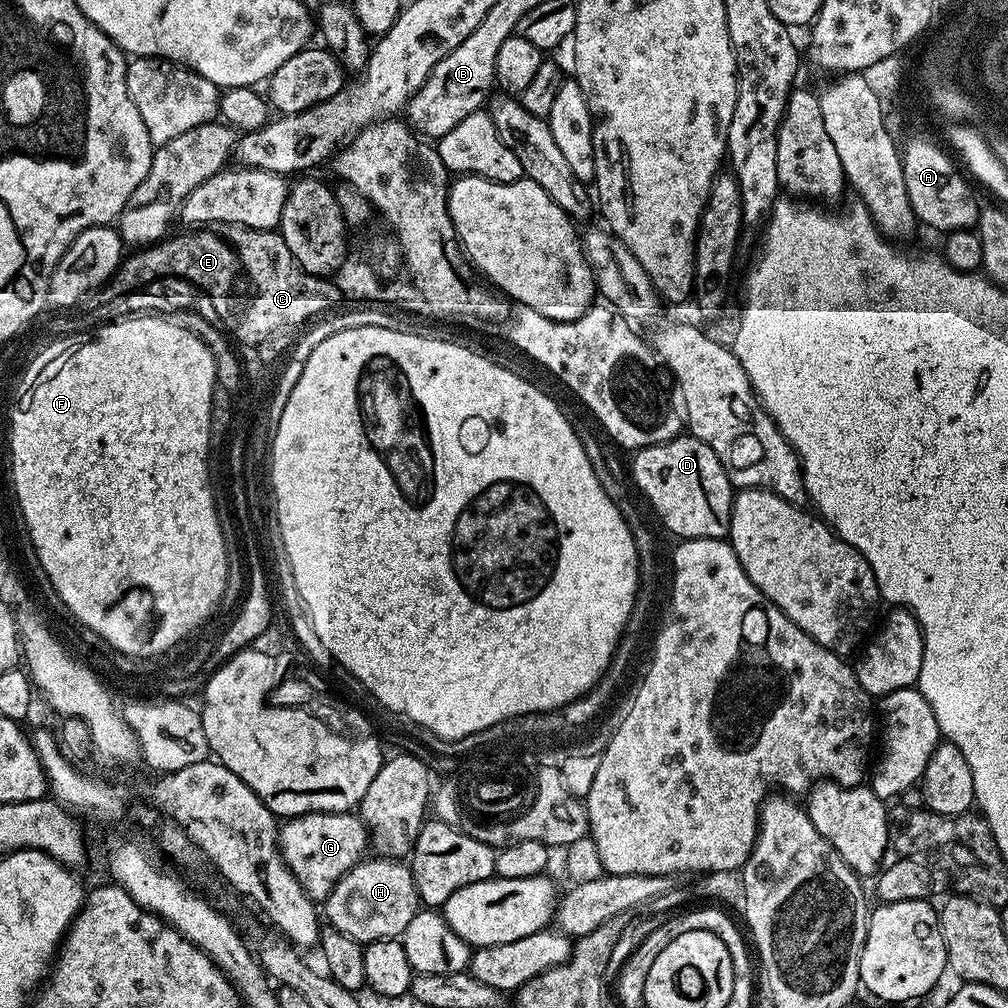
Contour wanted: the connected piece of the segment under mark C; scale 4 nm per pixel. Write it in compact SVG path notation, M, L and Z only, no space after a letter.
M226 224L223 225L222 235L236 249L241 267L252 272L259 287L259 299L255 307L252 307L248 319L239 325L234 334L235 339L241 340L241 345L260 346L264 339L275 337L283 328L292 328L295 324L307 325L313 318L331 313L339 305L342 299L339 286L331 279L304 271L294 254L290 254L290 246L286 246L279 231Z

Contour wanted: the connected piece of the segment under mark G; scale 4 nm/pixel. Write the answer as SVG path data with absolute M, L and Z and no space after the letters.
M311 812L305 816L293 816L278 828L280 853L286 866L298 878L302 890L314 902L324 902L334 890L334 886L355 864L365 859L370 848L370 832L364 827L359 815L352 812Z

